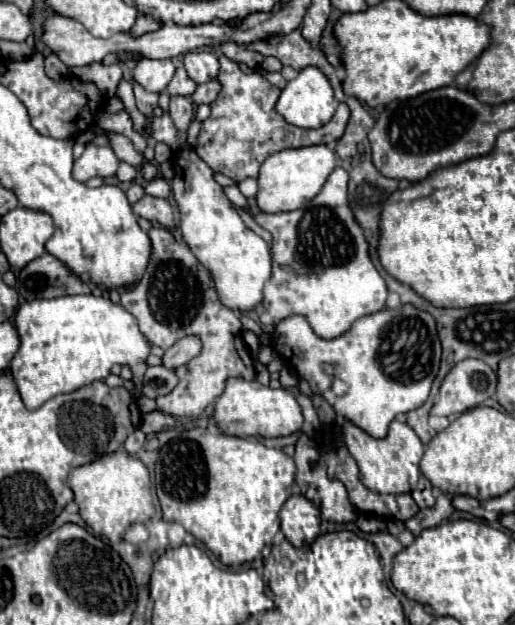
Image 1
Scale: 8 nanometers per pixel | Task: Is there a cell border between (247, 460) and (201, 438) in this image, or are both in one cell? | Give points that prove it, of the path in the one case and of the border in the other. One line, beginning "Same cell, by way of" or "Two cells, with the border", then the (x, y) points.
Same cell, by way of (244, 464), (234, 468), (221, 464)

